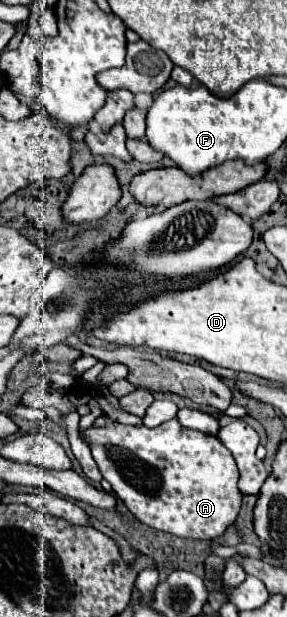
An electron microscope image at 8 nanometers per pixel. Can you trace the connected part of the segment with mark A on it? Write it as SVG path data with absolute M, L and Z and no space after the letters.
M177 419L165 421L155 429L109 423L105 427L89 427L85 437L91 443L91 453L101 475L111 483L117 499L121 499L141 523L177 537L211 541L223 535L235 521L241 507L241 491L237 487L239 471L231 451L225 449L217 437L185 429Z

